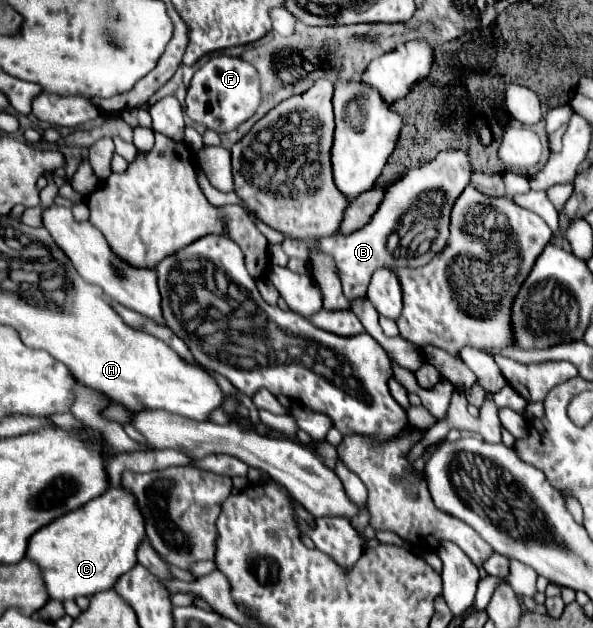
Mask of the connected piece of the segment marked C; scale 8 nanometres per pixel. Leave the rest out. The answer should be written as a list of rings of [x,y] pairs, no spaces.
[[[110,488],[102,496],[90,500],[90,504],[40,528],[28,540],[26,558],[32,560],[40,568],[48,596],[64,602],[70,598],[92,596],[92,594],[110,590],[122,574],[126,574],[130,568],[136,566],[136,548],[144,536],[146,536],[144,518],[140,514],[138,506],[134,504],[134,498],[122,488]]]

